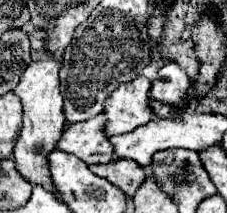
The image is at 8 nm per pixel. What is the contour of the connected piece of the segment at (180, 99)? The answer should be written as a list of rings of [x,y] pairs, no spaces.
[[[171,63],[171,65],[165,65],[159,69],[159,75],[151,87],[151,97],[165,105],[185,109],[189,105],[187,103],[189,89],[191,89],[191,81],[189,81],[187,73],[183,69],[179,69],[179,65]]]

